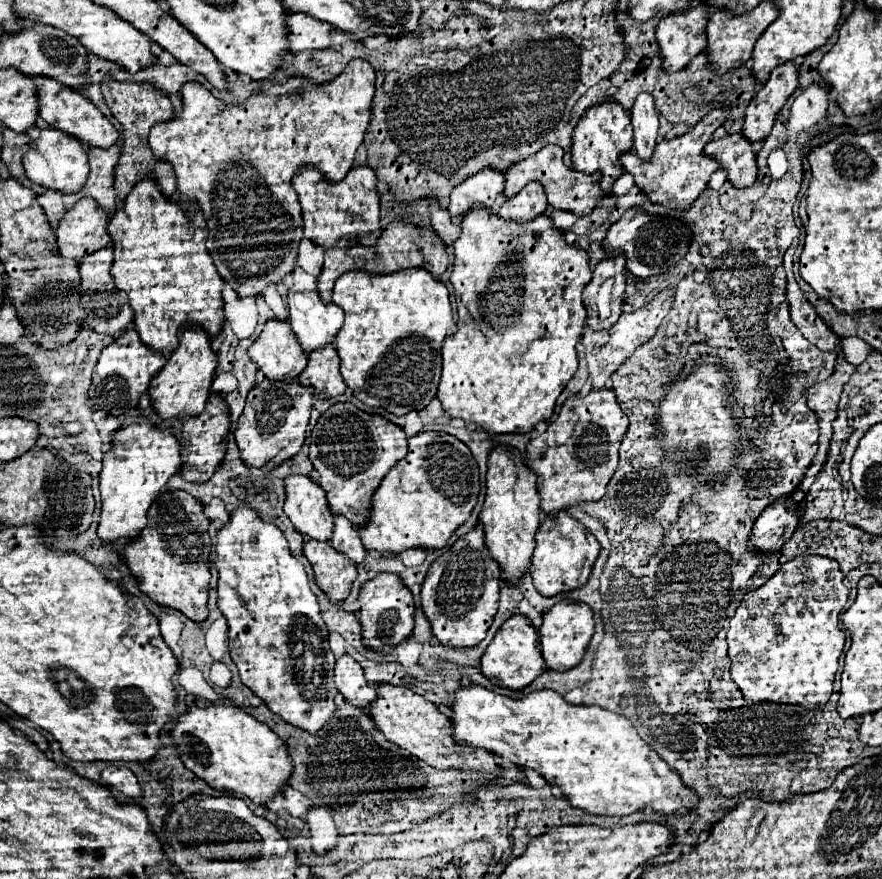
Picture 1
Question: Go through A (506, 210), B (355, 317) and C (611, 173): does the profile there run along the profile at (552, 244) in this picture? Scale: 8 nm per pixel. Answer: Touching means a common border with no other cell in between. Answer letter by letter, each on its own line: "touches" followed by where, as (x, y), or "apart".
A: touches (518, 222)
B: touches (441, 361)
C: apart

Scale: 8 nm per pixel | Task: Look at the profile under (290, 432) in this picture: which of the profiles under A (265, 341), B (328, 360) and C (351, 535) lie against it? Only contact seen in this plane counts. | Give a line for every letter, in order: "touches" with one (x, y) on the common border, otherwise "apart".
A: touches (280, 381)
B: touches (307, 386)
C: apart

